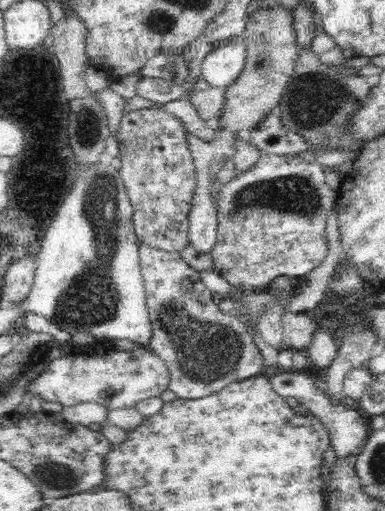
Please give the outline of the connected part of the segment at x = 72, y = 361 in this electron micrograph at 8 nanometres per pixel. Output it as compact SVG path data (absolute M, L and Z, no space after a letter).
M135 346L131 351L106 349L102 347L98 353L90 355L67 355L53 359L44 371L37 375L25 387L24 399L29 400L32 395L40 397L41 401L55 401L62 407L70 407L81 403L98 403L106 409L124 409L135 407L142 399L159 397L162 391L169 389L170 368L152 350L142 346Z

